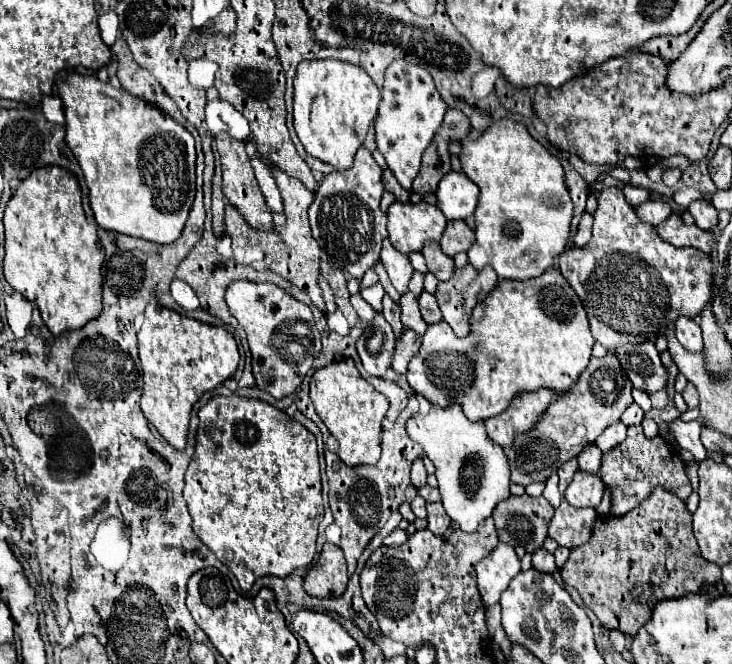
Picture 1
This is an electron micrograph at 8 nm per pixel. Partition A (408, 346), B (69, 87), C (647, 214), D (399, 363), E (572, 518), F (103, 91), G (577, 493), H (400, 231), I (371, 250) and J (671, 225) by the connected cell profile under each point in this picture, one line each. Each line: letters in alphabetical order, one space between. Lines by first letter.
A D
B F
C
E
G
H
I
J

